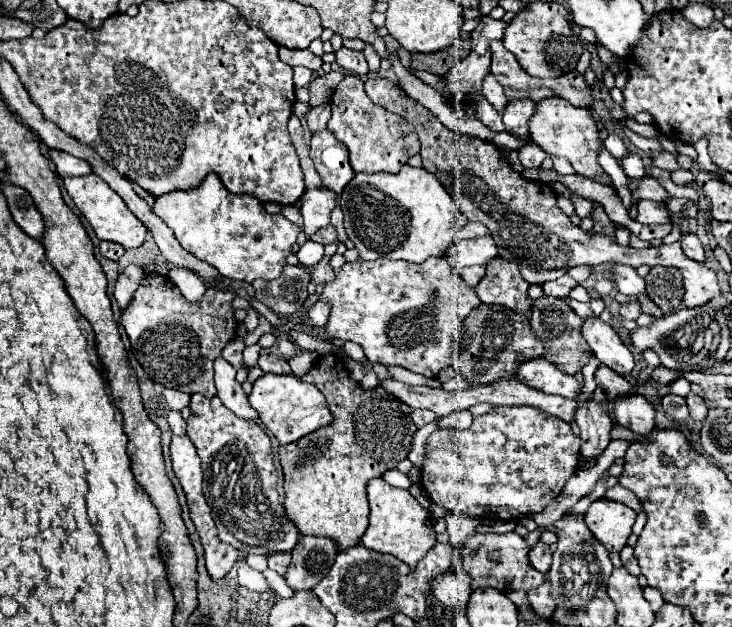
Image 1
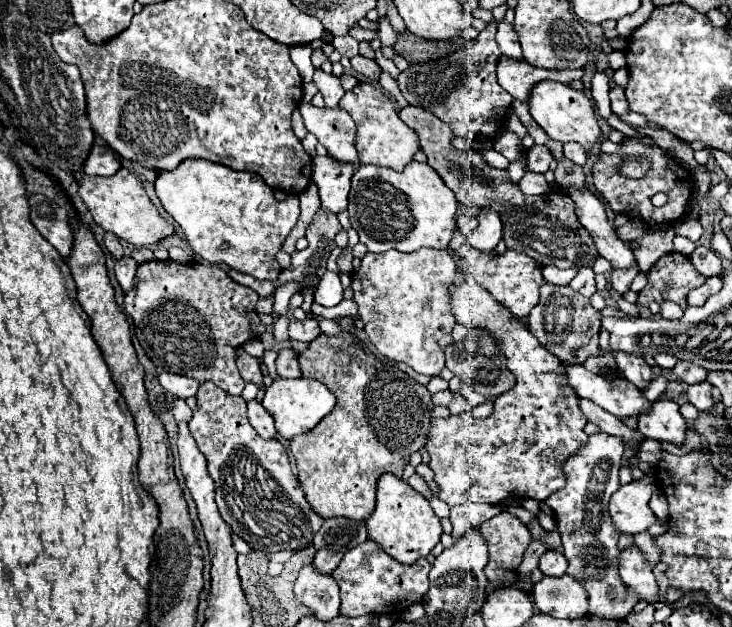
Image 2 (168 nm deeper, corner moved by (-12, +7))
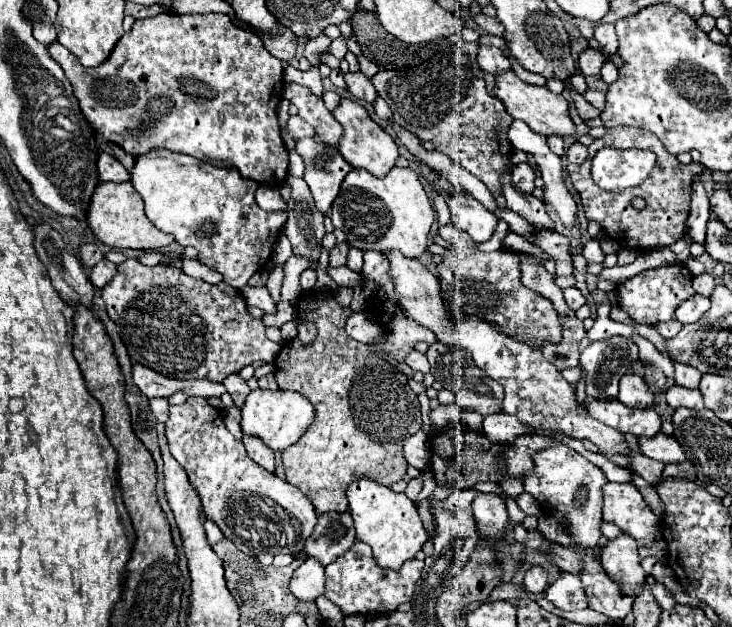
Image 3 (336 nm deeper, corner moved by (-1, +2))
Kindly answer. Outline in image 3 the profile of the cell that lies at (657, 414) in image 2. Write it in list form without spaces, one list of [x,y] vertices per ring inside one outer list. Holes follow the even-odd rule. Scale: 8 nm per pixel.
[[[657,434],[655,438],[639,438],[641,450],[645,456],[659,460],[663,464],[681,464],[685,462],[683,448],[675,442],[673,436]]]

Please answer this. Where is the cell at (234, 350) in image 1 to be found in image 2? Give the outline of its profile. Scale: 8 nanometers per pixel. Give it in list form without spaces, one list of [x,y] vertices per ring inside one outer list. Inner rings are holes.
[[[242,351],[238,355],[238,369],[240,369],[240,375],[242,375],[244,381],[252,381],[258,387],[262,387],[262,371],[260,371],[260,365],[258,365],[256,357]]]

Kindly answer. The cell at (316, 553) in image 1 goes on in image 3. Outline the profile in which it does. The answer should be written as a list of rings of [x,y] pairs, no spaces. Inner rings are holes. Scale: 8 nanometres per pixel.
[[[325,512],[319,516],[313,536],[305,542],[305,552],[323,566],[347,552],[355,542],[355,526],[349,512]]]

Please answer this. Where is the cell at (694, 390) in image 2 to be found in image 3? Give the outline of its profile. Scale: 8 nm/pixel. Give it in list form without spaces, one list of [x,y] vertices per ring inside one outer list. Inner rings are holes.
[[[671,386],[665,390],[665,400],[671,408],[693,408],[703,410],[703,396],[699,390],[683,388],[683,386]]]

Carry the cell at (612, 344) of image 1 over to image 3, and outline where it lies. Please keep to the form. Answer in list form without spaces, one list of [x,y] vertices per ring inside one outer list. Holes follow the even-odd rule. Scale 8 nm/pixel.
[[[627,374],[621,378],[619,384],[619,402],[631,408],[651,408],[655,406],[655,394],[649,392],[649,386],[643,382],[641,376]]]

